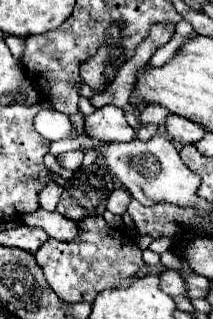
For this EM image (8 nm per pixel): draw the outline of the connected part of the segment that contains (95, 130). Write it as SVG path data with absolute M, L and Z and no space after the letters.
M102 106L94 114L86 116L84 130L88 136L102 142L130 142L134 140L134 130L128 126L124 112L118 106Z

